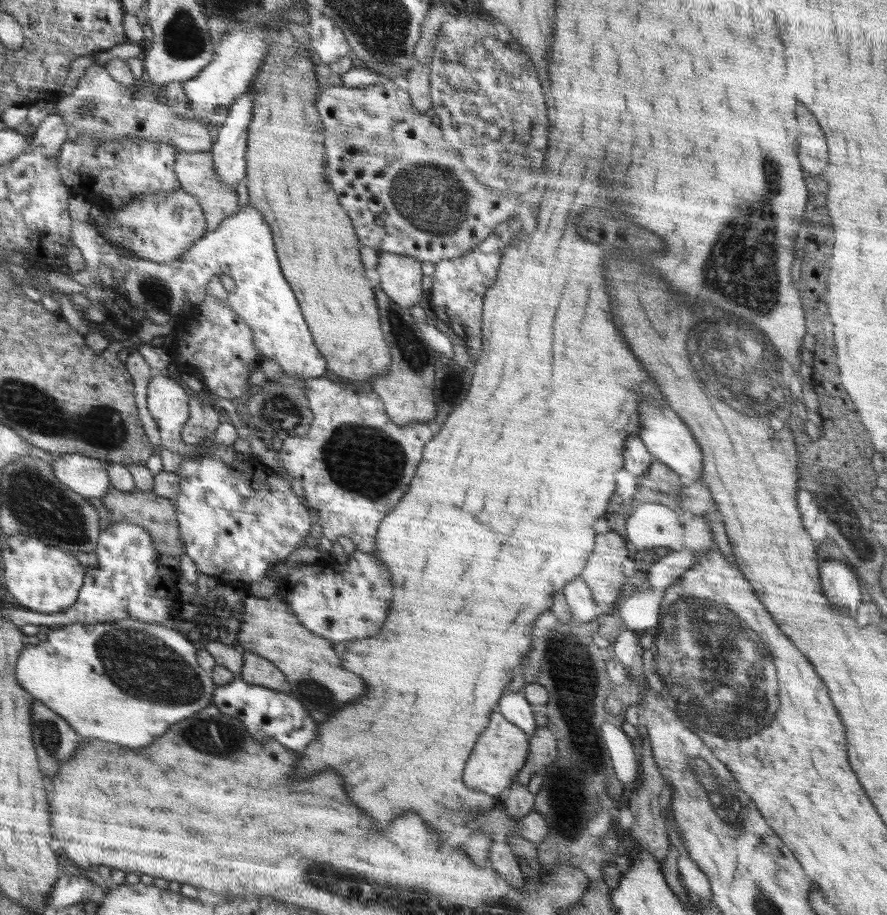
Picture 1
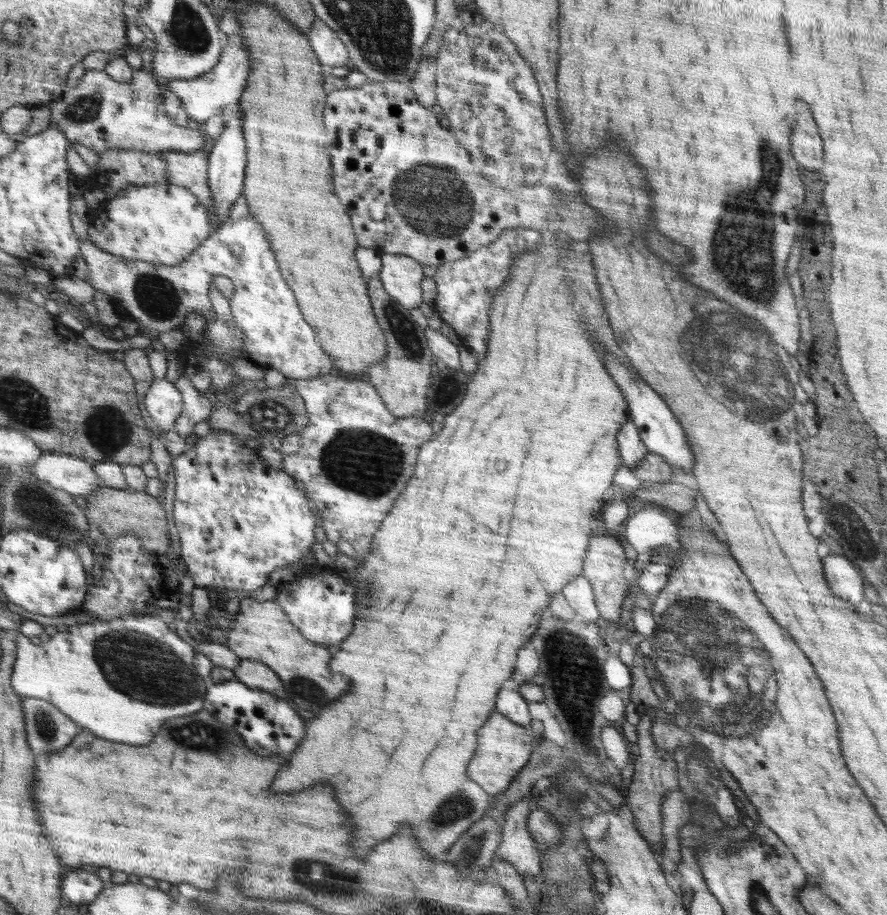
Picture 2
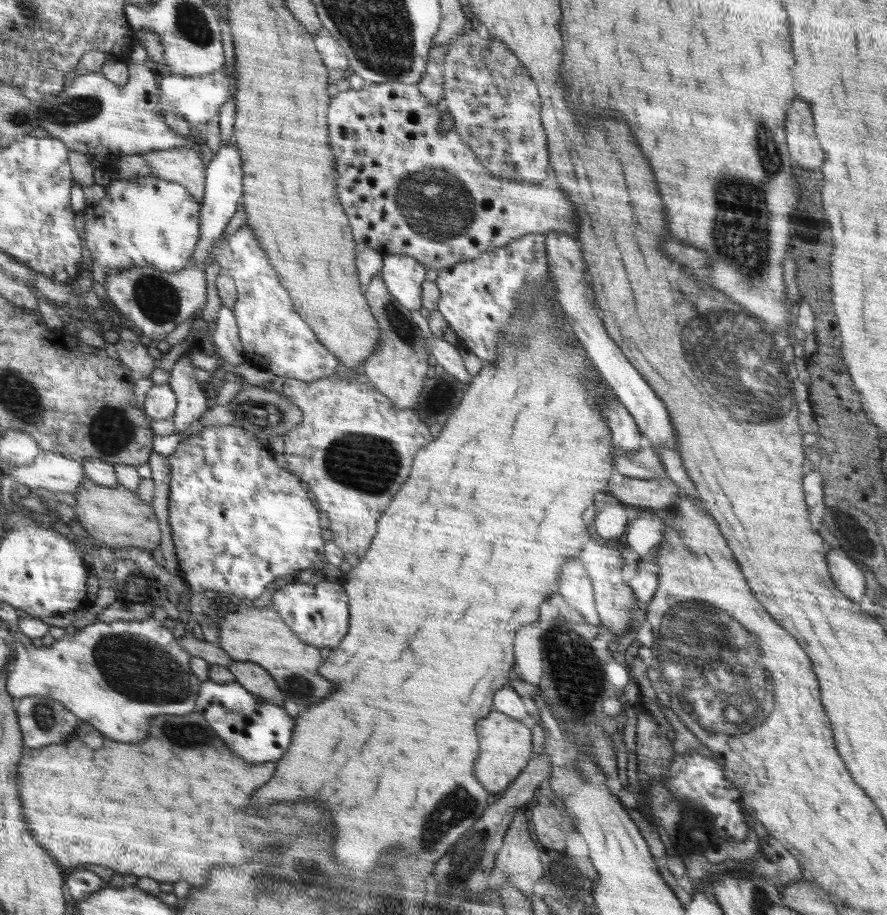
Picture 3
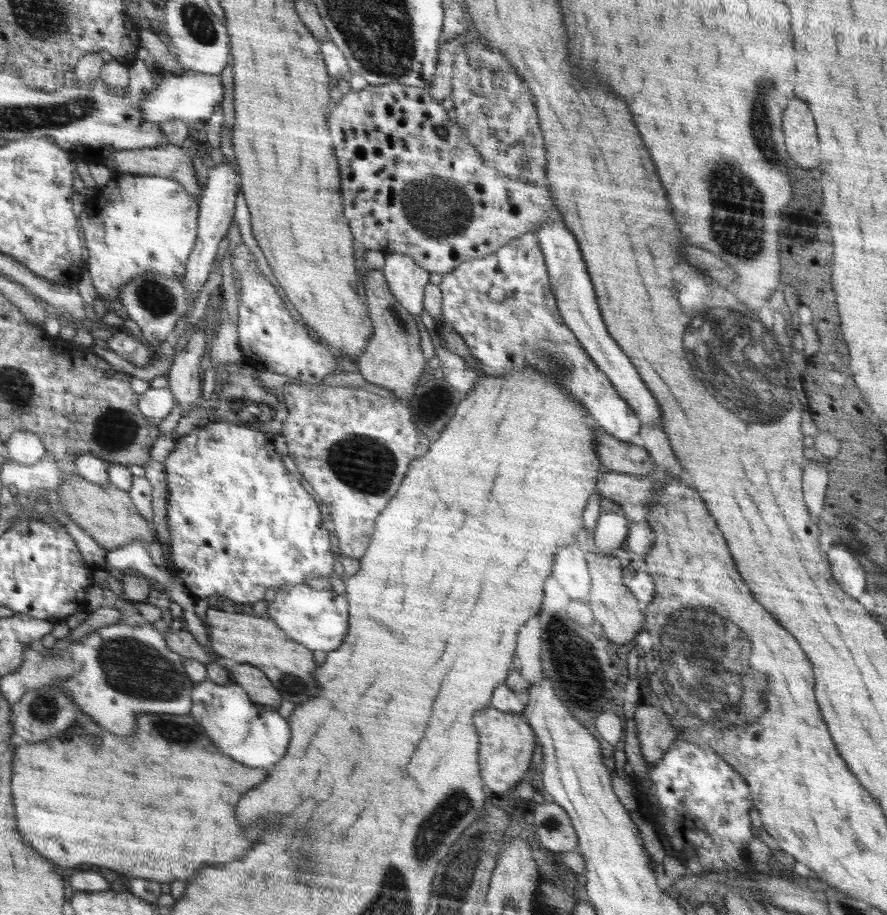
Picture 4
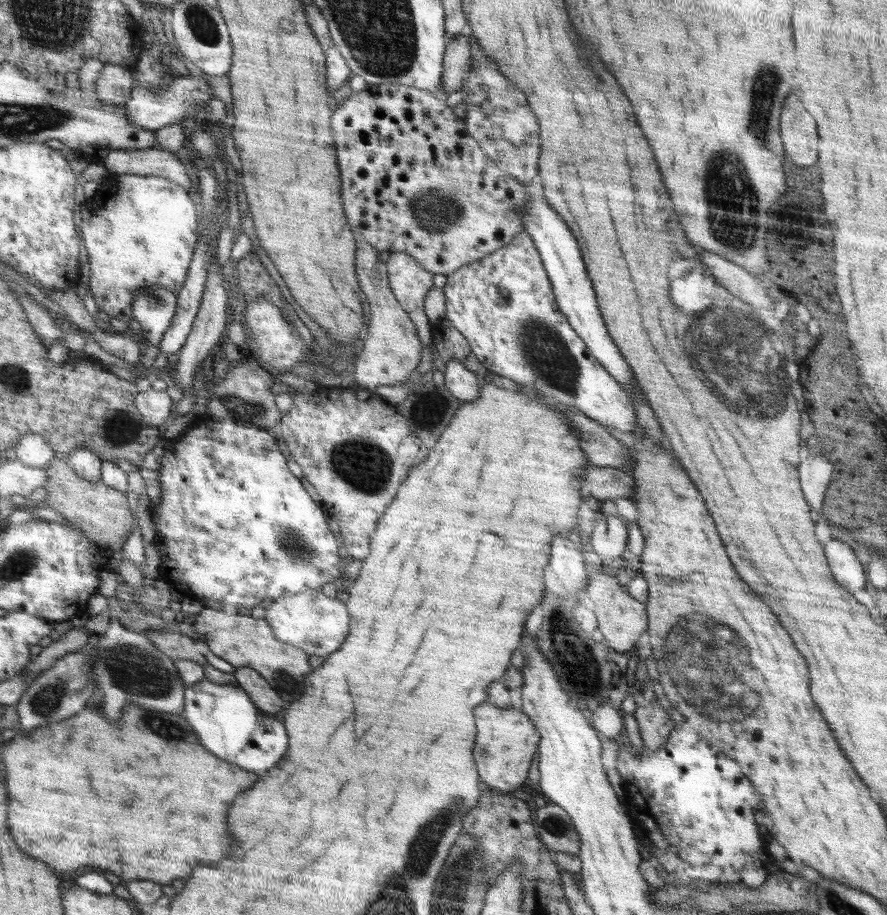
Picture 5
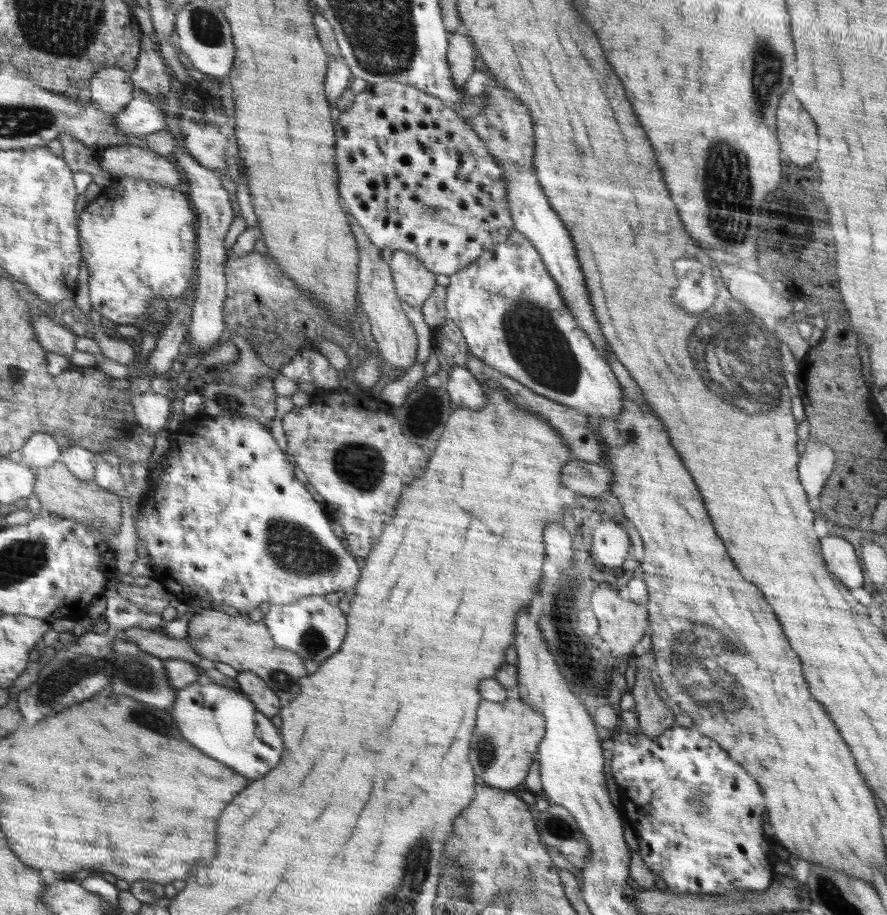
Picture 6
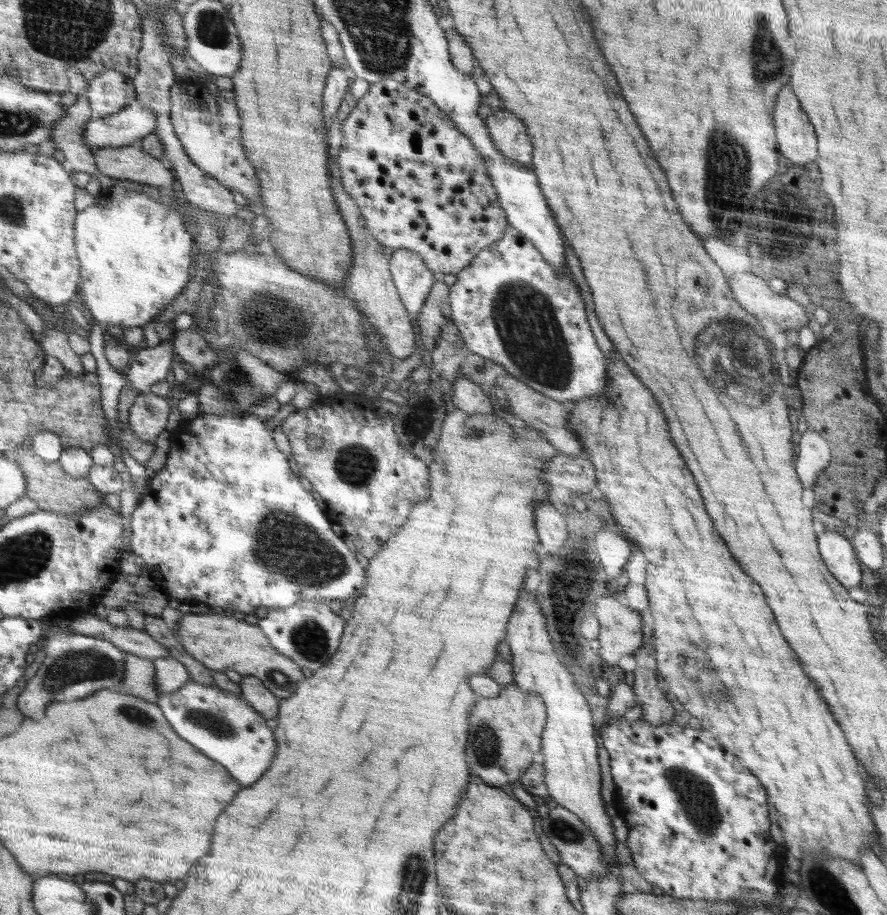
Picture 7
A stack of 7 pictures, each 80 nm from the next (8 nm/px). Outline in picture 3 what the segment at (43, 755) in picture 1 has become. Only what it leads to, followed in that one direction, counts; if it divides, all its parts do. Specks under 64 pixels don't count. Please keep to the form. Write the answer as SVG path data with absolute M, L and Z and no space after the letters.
M30 695L17 700L21 733L28 748L60 744L80 724L80 720L60 702L49 696Z

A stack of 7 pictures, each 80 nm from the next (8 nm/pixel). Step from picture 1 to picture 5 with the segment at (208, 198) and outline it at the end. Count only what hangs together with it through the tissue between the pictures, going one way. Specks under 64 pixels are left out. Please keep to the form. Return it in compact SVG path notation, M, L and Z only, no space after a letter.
M158 146L149 149L111 150L102 164L110 175L156 176L169 179L185 190L192 187L182 162L174 156L174 152Z

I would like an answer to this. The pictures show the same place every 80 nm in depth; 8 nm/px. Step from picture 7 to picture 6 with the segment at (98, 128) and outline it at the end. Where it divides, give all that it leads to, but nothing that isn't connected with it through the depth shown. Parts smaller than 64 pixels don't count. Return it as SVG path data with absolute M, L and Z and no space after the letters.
M136 89L133 100L116 114L117 130L129 136L144 136L166 128L165 107L154 105L150 94Z

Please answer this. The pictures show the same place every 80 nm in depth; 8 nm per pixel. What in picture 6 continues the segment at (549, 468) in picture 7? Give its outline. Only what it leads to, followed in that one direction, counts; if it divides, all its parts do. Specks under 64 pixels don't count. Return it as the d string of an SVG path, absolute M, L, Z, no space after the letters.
M574 458L562 468L561 478L564 486L577 495L599 497L609 491L612 471L602 464Z

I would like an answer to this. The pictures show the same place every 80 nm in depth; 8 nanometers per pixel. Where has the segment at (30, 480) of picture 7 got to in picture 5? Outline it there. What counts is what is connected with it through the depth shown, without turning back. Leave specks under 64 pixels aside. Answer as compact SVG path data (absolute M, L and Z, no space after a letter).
M54 458L47 468L47 481L43 486L46 490L44 502L60 512L66 520L80 530L95 544L109 552L119 550L132 532L136 523L131 514L128 495L121 490L112 488L102 481L92 482L80 478L72 467L63 459Z

